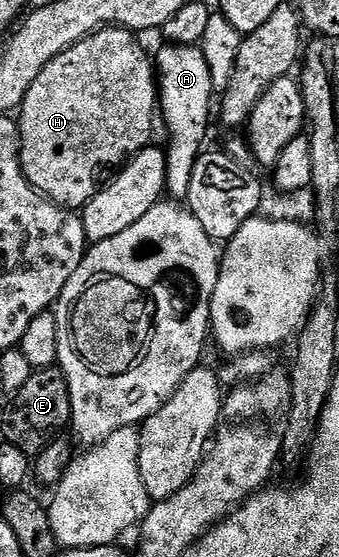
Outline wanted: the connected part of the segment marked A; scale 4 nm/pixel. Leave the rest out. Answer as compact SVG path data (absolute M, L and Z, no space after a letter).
M163 44L159 55L154 55L153 65L157 71L157 106L161 111L161 122L167 125L167 189L172 199L186 199L189 192L189 180L193 176L193 168L197 164L203 141L207 138L207 125L211 122L211 77L210 68L206 63L203 51L199 46L177 46Z

